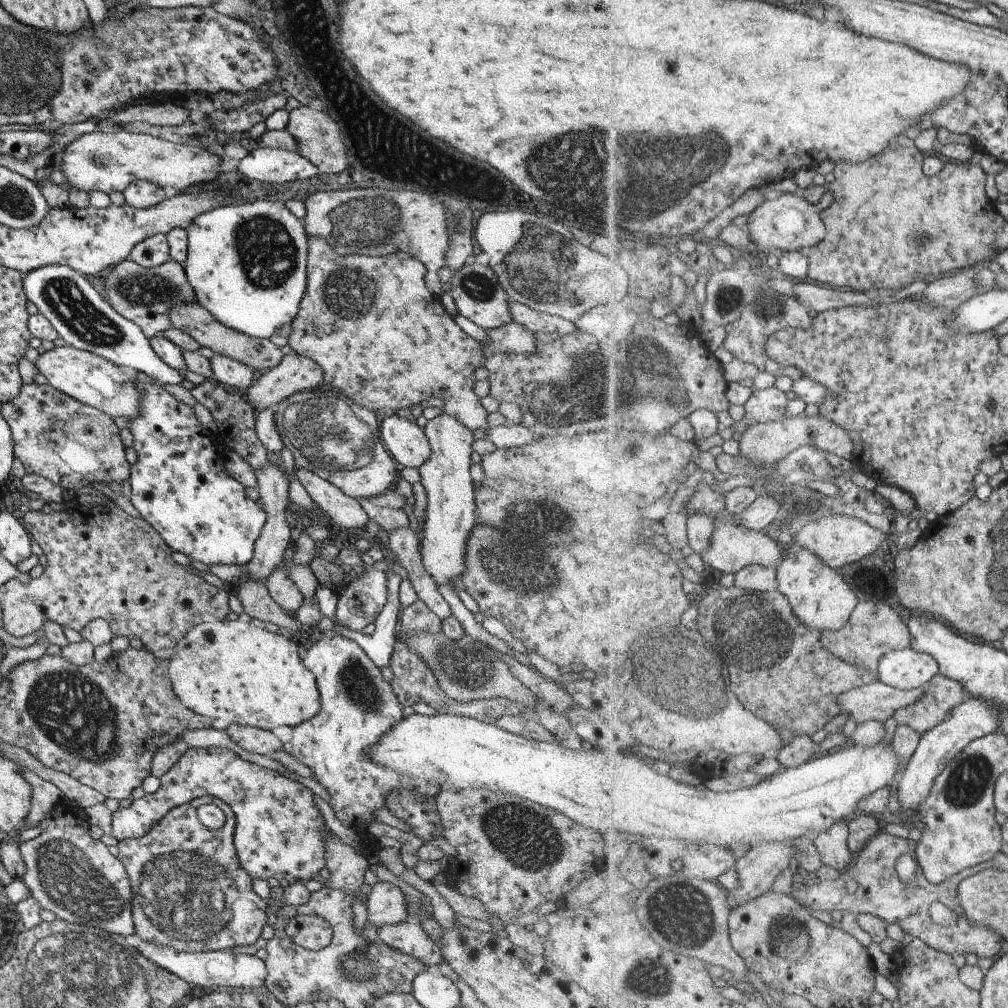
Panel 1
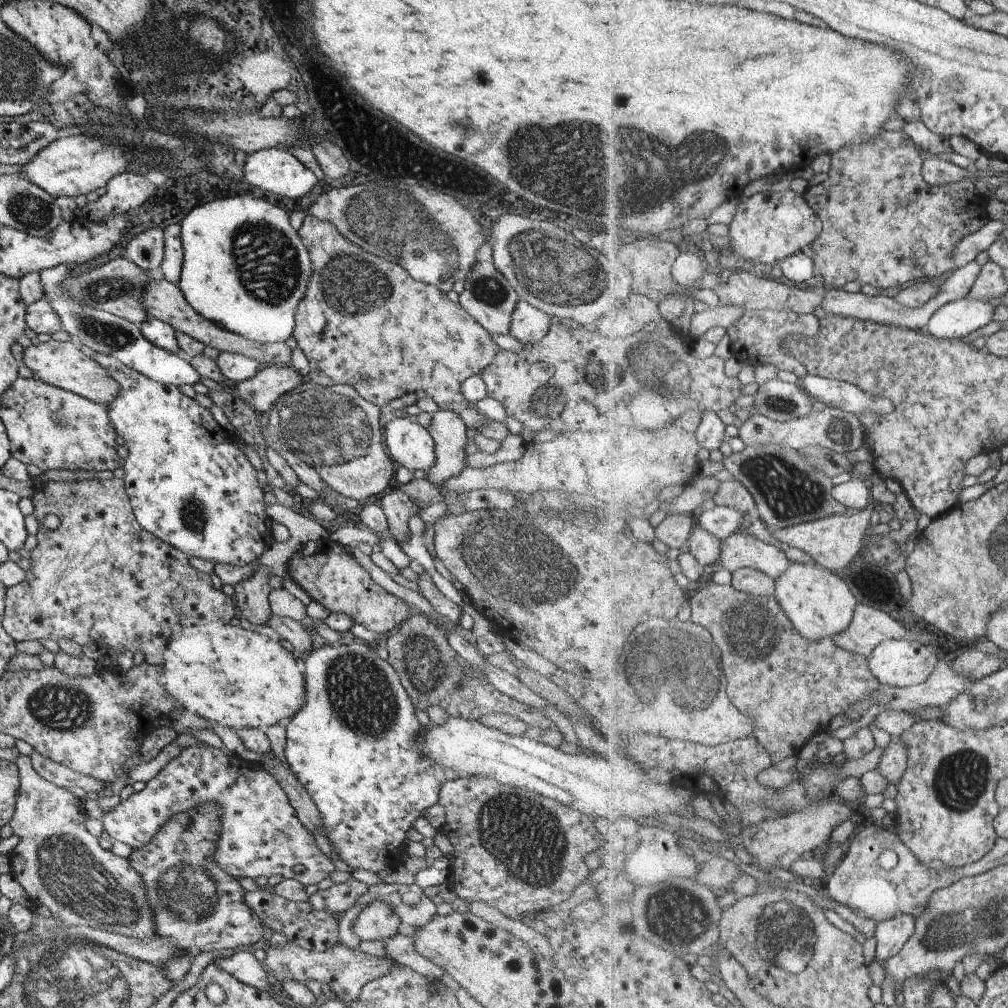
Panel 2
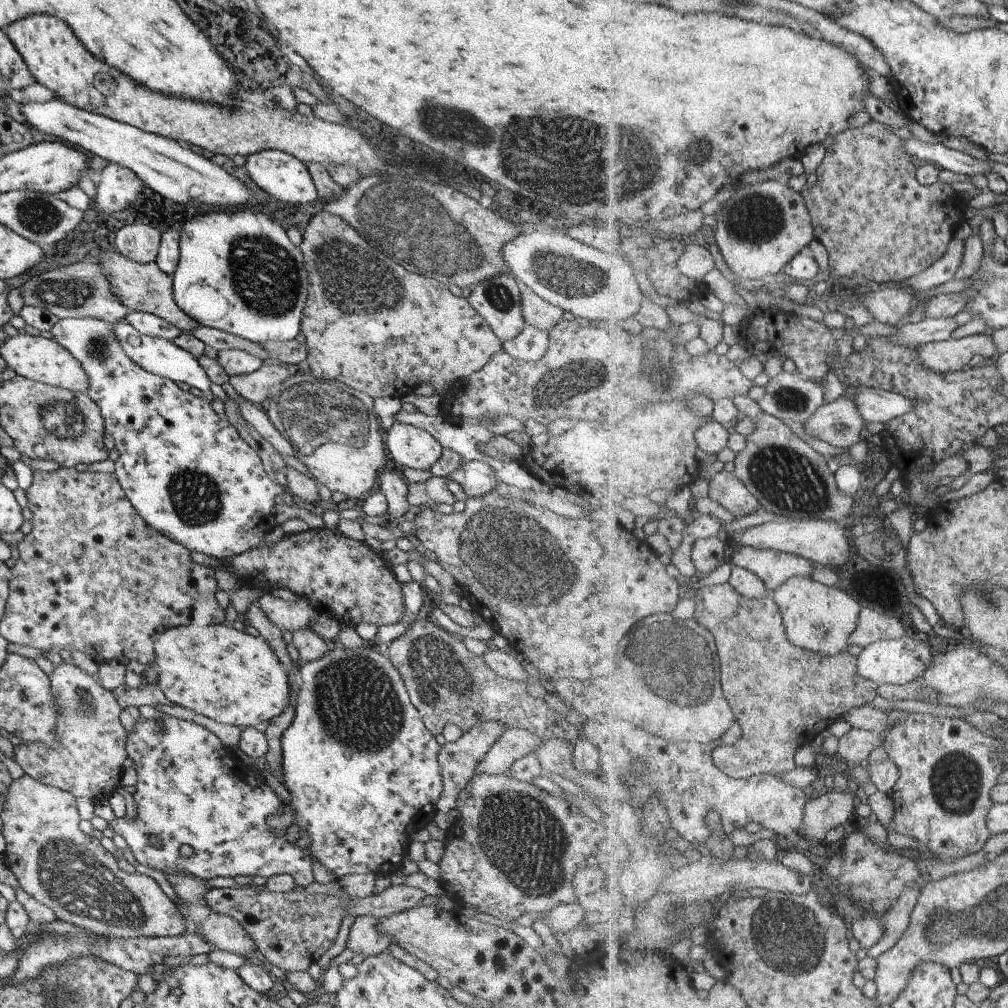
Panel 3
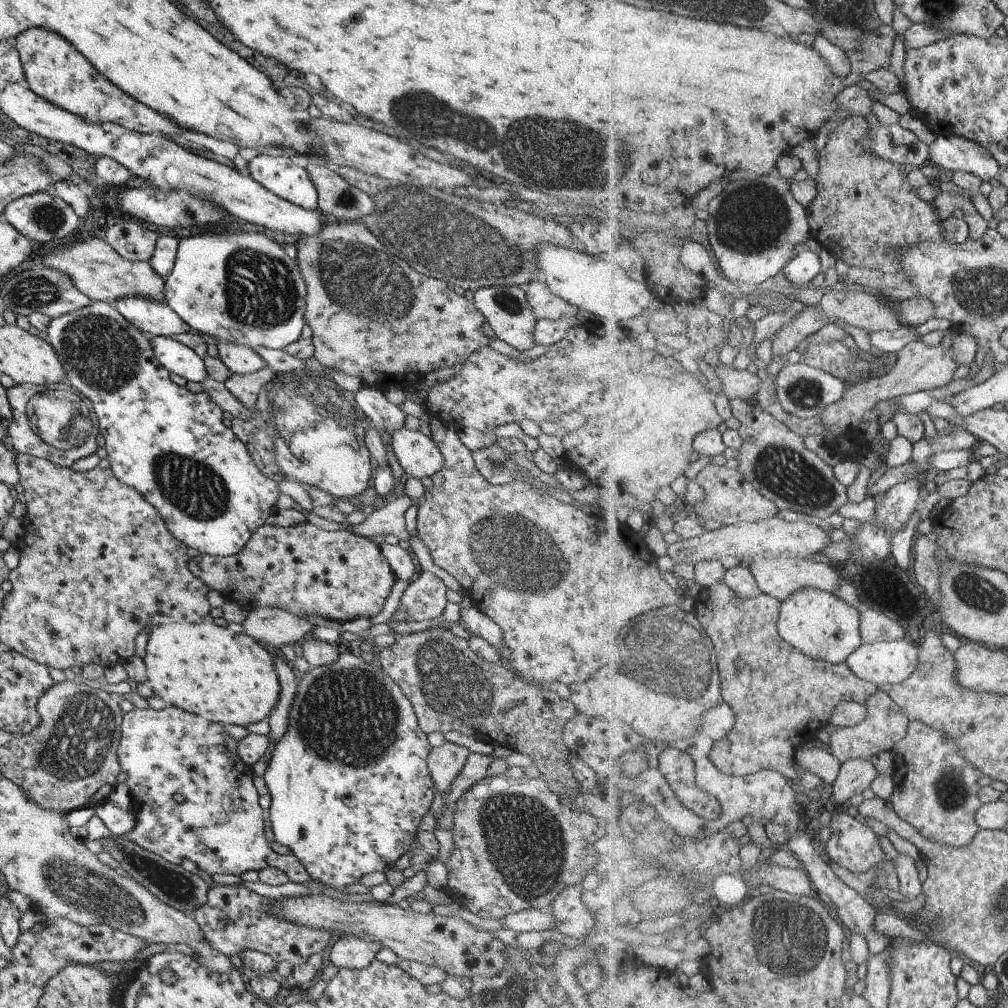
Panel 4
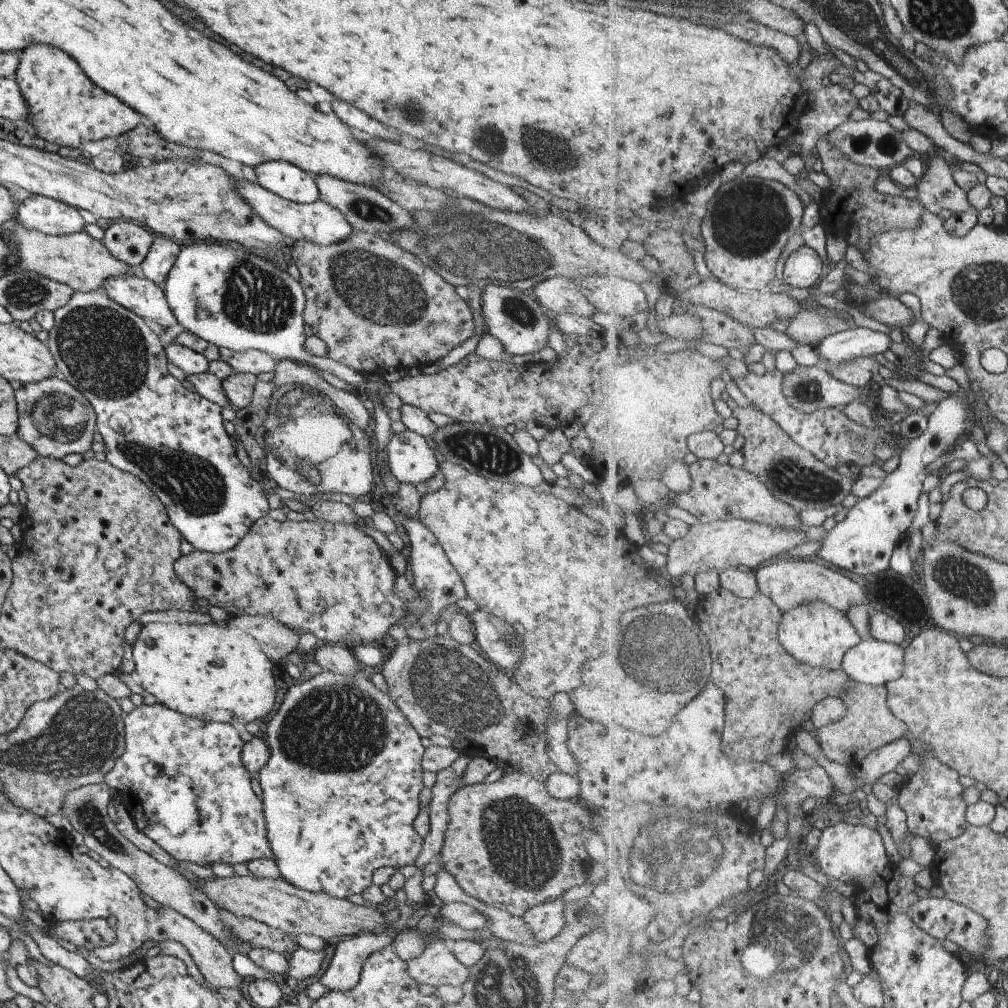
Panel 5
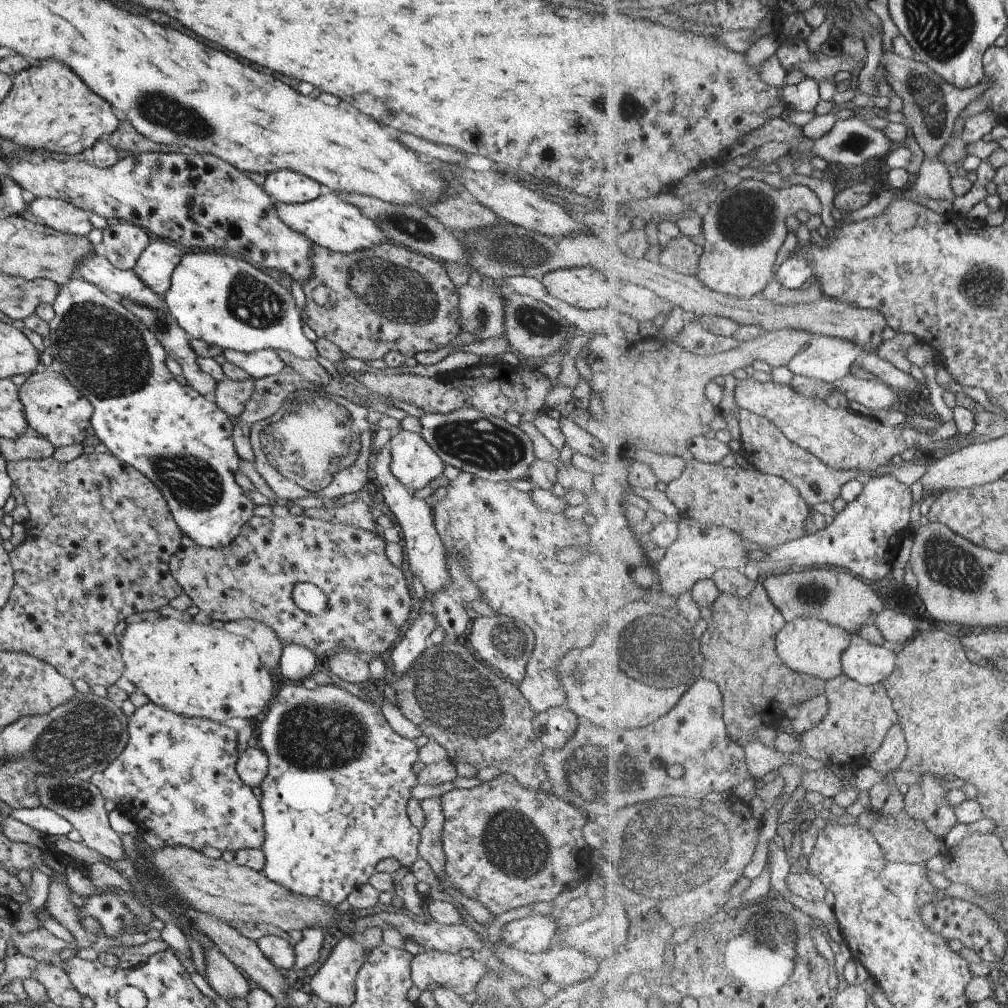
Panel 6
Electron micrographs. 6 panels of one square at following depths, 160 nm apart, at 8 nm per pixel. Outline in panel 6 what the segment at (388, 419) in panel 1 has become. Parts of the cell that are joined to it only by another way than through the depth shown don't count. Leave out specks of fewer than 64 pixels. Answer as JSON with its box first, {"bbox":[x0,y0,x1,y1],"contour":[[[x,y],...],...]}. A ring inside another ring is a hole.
{"bbox":[387,428,445,492],"contour":[[[399,428],[387,442],[391,452],[391,475],[407,490],[415,492],[442,476],[445,464],[417,433]]]}

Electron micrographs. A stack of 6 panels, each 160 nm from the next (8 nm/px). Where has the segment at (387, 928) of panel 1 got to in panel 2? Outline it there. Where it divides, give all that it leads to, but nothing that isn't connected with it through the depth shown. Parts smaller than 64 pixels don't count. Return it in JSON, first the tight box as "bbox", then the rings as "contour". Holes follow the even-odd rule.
{"bbox":[384,933,443,979],"contour":[[[395,933],[390,936],[384,950],[386,956],[393,959],[399,966],[414,970],[426,978],[435,979],[443,974],[443,969],[422,957],[415,950],[414,940],[409,934]]]}

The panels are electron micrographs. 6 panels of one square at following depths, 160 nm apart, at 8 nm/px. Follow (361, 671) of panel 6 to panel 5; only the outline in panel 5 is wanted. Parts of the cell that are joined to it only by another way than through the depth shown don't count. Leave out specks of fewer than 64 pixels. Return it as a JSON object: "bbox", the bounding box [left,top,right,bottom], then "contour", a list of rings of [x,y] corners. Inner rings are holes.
{"bbox":[309,644,363,675],"contour":[[[319,644],[309,658],[319,668],[337,675],[357,674],[363,669],[350,648],[339,648],[335,644]]]}

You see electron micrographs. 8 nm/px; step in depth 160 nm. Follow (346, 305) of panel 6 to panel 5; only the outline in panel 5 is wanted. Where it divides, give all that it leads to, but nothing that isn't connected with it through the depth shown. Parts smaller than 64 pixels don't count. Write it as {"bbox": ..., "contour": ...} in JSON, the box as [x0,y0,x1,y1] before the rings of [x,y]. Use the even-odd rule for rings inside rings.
{"bbox":[290,230,474,375],"contour":[[[352,230],[349,236],[346,236],[343,240],[327,246],[316,245],[308,240],[301,239],[293,242],[290,255],[291,262],[295,264],[299,272],[299,283],[305,298],[301,314],[303,323],[309,326],[313,335],[327,346],[326,356],[328,358],[359,372],[361,375],[369,374],[369,372],[381,372],[385,368],[405,369],[413,368],[413,366],[422,368],[424,365],[431,365],[442,359],[447,352],[453,350],[455,346],[459,346],[461,342],[470,338],[474,333],[474,322],[470,308],[467,306],[466,300],[456,294],[455,286],[447,284],[442,276],[433,272],[428,266],[419,264],[419,260],[410,252],[404,251],[400,246],[382,235]]]}

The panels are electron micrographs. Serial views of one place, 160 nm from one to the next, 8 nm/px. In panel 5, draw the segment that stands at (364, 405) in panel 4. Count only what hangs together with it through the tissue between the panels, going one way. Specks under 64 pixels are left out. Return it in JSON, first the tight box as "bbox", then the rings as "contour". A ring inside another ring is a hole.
{"bbox":[161,241,366,395],"contour":[[[199,241],[191,245],[181,245],[172,267],[166,274],[161,286],[165,302],[175,316],[177,323],[185,331],[195,334],[205,343],[211,343],[217,348],[224,347],[233,352],[243,352],[258,349],[279,361],[288,359],[303,362],[320,372],[327,372],[347,382],[349,386],[362,395],[361,390],[366,386],[366,379],[359,372],[331,360],[327,356],[319,357],[310,354],[303,348],[306,340],[303,330],[302,311],[305,298],[299,282],[295,281],[287,271],[280,270],[269,261],[267,255],[245,252],[241,246],[215,241]]]}

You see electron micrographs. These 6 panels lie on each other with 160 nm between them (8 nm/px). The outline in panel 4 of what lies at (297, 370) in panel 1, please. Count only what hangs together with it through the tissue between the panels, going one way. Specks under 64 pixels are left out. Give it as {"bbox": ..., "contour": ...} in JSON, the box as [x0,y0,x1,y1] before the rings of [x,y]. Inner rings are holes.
{"bbox":[224,367,275,409],"contour":[[[268,367],[247,374],[230,374],[224,381],[225,389],[243,404],[243,406],[252,409],[257,400],[257,394],[263,386],[268,386],[274,379],[275,373]]]}

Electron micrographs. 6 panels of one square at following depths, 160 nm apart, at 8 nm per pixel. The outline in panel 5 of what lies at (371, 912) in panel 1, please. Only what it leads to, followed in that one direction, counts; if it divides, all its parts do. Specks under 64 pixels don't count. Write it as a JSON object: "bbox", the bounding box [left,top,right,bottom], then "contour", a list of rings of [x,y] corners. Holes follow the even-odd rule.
{"bbox":[318,887,414,992],"contour":[[[402,887],[396,890],[394,896],[395,898],[397,898],[399,918],[397,919],[397,921],[393,921],[390,924],[390,929],[388,929],[386,932],[366,932],[359,935],[350,936],[349,938],[347,938],[347,940],[343,940],[343,942],[339,942],[337,946],[335,946],[335,952],[333,952],[331,962],[329,962],[327,970],[325,970],[321,978],[319,978],[318,980],[321,985],[323,985],[328,991],[337,990],[337,992],[347,992],[347,990],[355,988],[357,982],[360,980],[360,973],[364,961],[371,954],[373,954],[373,952],[378,952],[379,950],[382,950],[386,945],[390,946],[396,935],[399,934],[400,931],[408,928],[406,921],[411,916],[414,908],[407,905],[407,898],[405,898],[405,893]]]}

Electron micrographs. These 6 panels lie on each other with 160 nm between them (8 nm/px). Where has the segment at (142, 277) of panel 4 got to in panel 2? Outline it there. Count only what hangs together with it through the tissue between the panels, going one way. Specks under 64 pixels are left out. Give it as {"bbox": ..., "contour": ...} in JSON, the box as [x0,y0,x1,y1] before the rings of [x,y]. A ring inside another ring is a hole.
{"bbox":[142,279,291,366],"contour":[[[165,279],[148,280],[142,292],[142,305],[146,310],[147,317],[160,320],[172,326],[175,331],[190,336],[197,342],[203,343],[204,346],[216,348],[221,353],[223,351],[237,353],[257,361],[261,366],[290,364],[289,355],[291,349],[284,343],[258,343],[257,341],[243,338],[238,334],[230,333],[219,325],[214,325],[211,321],[197,314],[197,312],[189,306],[189,303],[181,294],[179,287],[174,286],[174,284],[167,282]]]}

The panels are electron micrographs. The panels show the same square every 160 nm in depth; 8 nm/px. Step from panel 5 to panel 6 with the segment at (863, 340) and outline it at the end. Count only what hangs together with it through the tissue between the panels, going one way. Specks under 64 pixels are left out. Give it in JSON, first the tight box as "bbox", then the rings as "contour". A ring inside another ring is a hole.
{"bbox":[786,335,865,382],"contour":[[[827,335],[816,336],[786,368],[795,376],[837,382],[845,378],[851,364],[865,354],[859,344]]]}

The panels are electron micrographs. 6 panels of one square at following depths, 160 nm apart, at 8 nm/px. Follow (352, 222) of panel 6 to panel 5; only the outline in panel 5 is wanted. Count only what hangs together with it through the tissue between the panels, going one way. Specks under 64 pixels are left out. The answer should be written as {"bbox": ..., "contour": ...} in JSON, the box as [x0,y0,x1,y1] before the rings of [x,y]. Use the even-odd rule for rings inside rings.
{"bbox":[230,176,352,246],"contour":[[[233,176],[230,179],[234,183],[236,194],[251,207],[251,210],[265,224],[274,228],[283,237],[287,236],[292,239],[293,242],[305,239],[316,245],[327,246],[343,240],[352,231],[343,215],[336,208],[323,203],[322,200],[317,199],[312,203],[289,202],[287,199],[261,188],[257,183],[248,182],[243,178],[236,179]]]}

